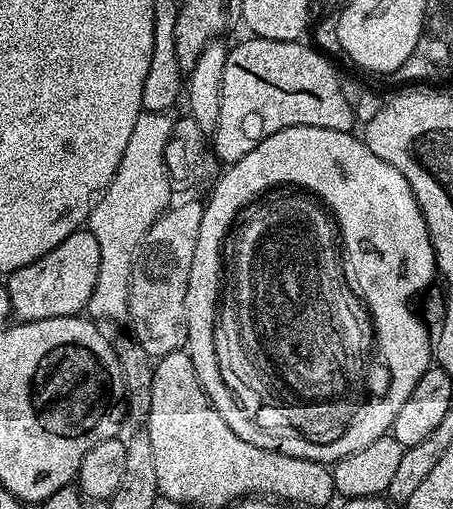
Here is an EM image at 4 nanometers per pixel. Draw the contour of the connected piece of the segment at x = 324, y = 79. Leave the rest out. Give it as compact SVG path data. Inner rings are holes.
M251 36L250 41L242 41L231 48L224 63L224 79L220 91L220 119L216 119L212 140L214 153L222 163L239 161L252 147L256 147L268 135L284 131L284 127L324 127L332 131L351 132L356 120L352 107L348 107L343 92L340 91L340 73L330 66L326 57L321 57L314 49L302 45L301 40L273 41Z

